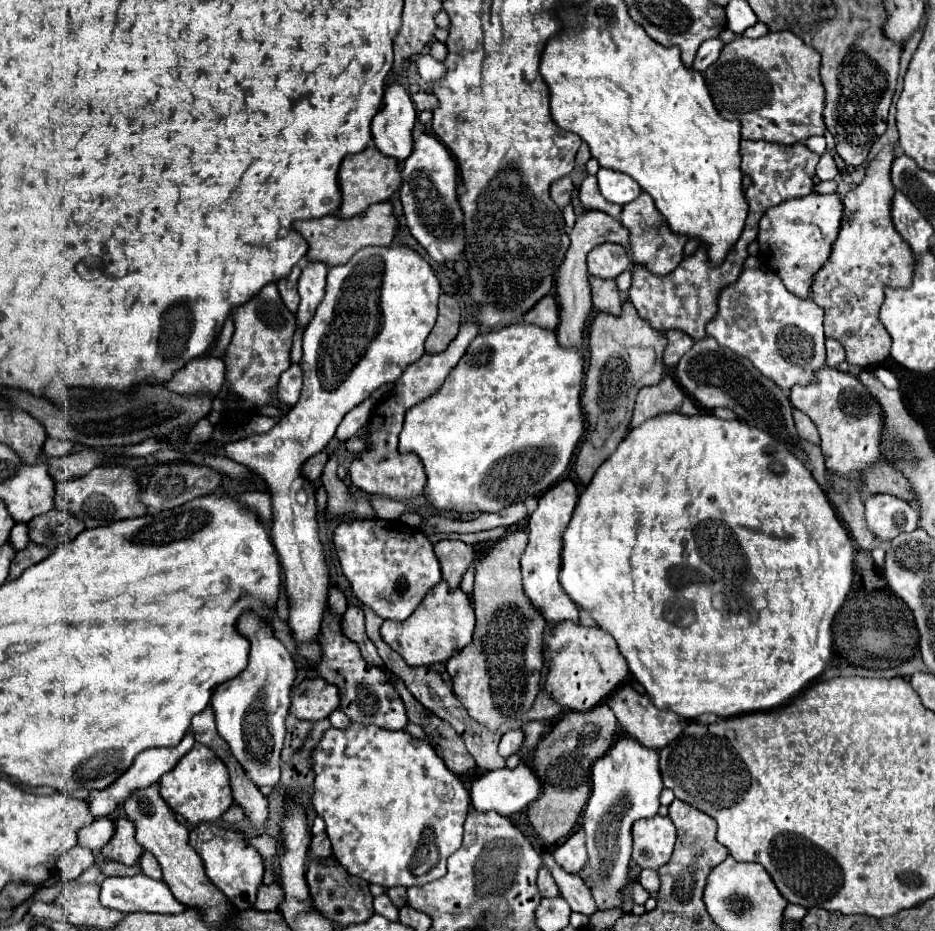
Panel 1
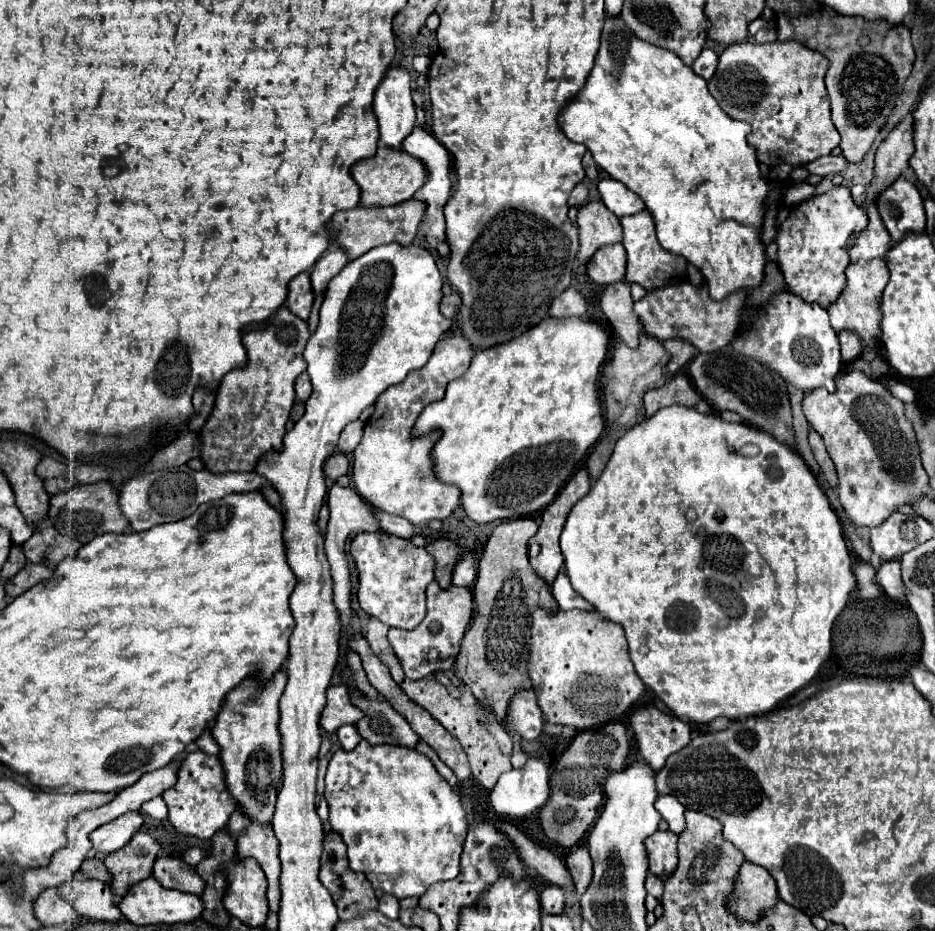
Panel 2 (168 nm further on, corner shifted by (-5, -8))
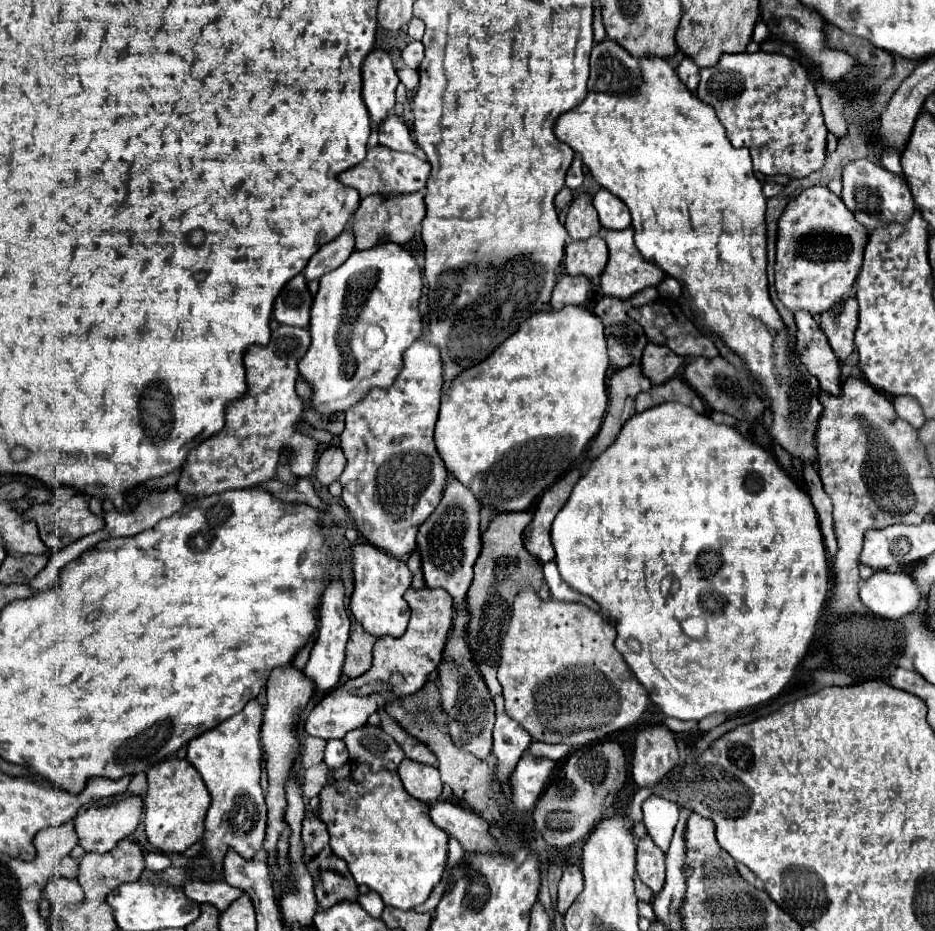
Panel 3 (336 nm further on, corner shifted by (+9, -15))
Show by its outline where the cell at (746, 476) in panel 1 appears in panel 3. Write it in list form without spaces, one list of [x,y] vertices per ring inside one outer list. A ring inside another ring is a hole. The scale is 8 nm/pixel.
[[[661,403],[649,411],[633,415],[623,425],[615,443],[591,461],[589,471],[579,479],[565,507],[557,513],[551,527],[551,541],[561,579],[577,593],[589,595],[615,625],[615,649],[623,655],[639,683],[649,691],[651,703],[667,717],[683,721],[701,721],[715,713],[729,717],[777,697],[793,679],[795,667],[807,655],[829,591],[827,551],[823,547],[819,519],[809,495],[761,445],[745,439],[733,427],[713,423],[707,415],[699,415],[681,403]],[[689,617],[703,617],[707,621],[707,635],[703,639],[689,639],[683,633],[681,621]]]

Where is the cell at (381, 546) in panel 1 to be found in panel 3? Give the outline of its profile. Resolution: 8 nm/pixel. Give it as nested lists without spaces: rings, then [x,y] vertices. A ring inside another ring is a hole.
[[[371,543],[351,545],[351,567],[353,567],[353,595],[349,609],[363,629],[375,637],[401,637],[407,629],[411,609],[403,599],[403,593],[411,587],[411,571],[403,559],[389,555],[387,551],[373,547]]]

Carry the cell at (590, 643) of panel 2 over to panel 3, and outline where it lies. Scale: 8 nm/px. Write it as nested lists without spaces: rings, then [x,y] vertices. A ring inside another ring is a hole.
[[[529,587],[525,589],[527,591],[521,591],[513,603],[513,617],[503,637],[501,663],[497,671],[505,697],[505,711],[529,731],[533,741],[567,743],[571,747],[601,741],[609,733],[637,723],[649,705],[649,697],[613,647],[615,627],[589,607],[557,603],[555,599],[541,601],[535,591],[529,591]]]

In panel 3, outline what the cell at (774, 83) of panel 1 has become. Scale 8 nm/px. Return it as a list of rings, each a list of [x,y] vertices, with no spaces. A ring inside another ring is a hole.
[[[737,53],[737,55],[721,55],[719,63],[701,69],[701,81],[697,87],[697,97],[711,105],[719,117],[719,121],[727,129],[727,137],[733,147],[747,147],[751,151],[753,169],[763,175],[791,175],[791,177],[807,177],[809,173],[823,167],[825,161],[825,139],[827,129],[821,119],[819,97],[809,79],[807,69],[781,53]]]

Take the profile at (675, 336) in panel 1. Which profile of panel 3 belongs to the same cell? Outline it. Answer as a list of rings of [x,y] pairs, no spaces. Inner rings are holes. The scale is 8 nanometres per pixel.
[[[649,343],[645,347],[645,351],[643,351],[643,361],[641,361],[643,375],[647,375],[657,385],[661,385],[667,379],[671,379],[681,365],[683,365],[683,357],[675,355],[665,345]]]

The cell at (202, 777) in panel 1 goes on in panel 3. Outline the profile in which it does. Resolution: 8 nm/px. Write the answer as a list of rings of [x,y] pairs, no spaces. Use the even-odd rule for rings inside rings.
[[[173,757],[173,759],[153,765],[147,771],[147,783],[149,783],[149,787],[147,787],[147,795],[145,795],[143,803],[145,803],[145,833],[147,833],[149,843],[165,853],[183,853],[193,843],[197,843],[205,833],[205,815],[207,815],[211,799],[209,799],[209,791],[201,779],[201,775],[187,759]]]

